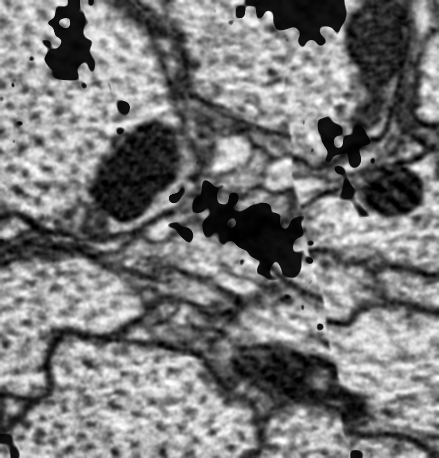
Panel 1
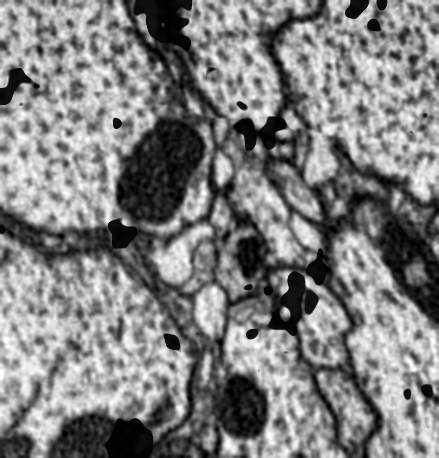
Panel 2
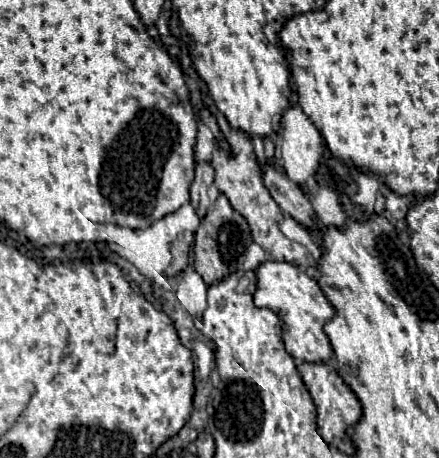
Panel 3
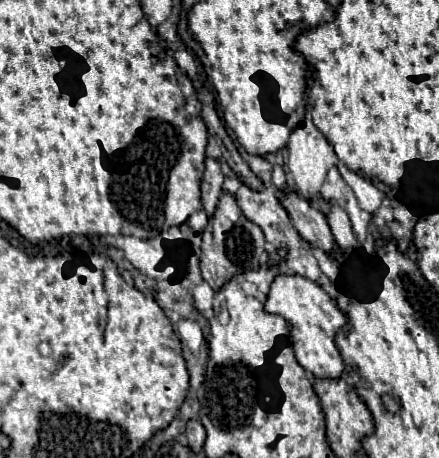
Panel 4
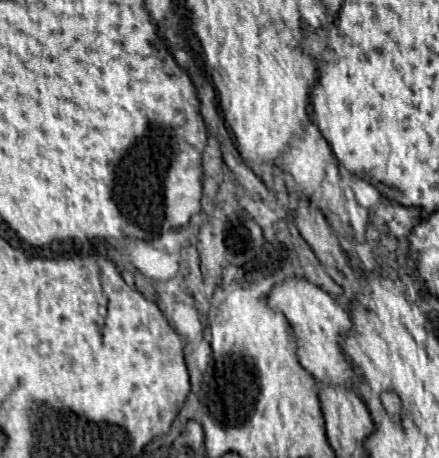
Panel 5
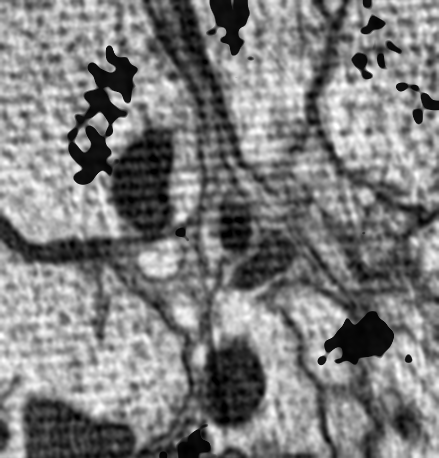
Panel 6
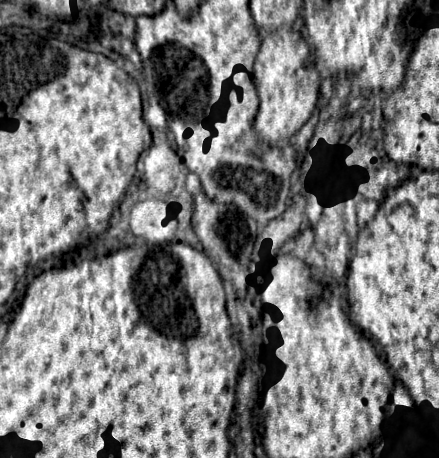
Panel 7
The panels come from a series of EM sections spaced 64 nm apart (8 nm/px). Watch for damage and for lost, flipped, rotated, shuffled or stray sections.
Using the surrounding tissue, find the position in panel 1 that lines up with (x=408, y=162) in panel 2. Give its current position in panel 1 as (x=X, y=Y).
(x=210, y=408)

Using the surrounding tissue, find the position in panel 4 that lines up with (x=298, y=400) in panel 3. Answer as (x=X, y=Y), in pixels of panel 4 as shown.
(x=307, y=410)

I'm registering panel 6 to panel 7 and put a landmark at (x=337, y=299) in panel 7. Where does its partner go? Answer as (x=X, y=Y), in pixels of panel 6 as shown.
(x=307, y=123)

